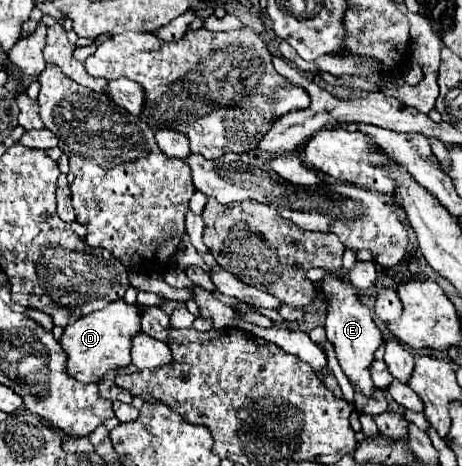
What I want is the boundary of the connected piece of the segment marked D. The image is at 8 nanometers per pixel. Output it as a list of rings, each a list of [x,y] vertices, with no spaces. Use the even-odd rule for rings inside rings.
[[[120,298],[110,302],[106,308],[68,324],[60,338],[60,346],[68,354],[68,372],[80,382],[98,382],[108,370],[116,370],[116,366],[128,366],[132,362],[132,338],[142,332],[142,314],[144,310],[140,304],[128,304]]]

